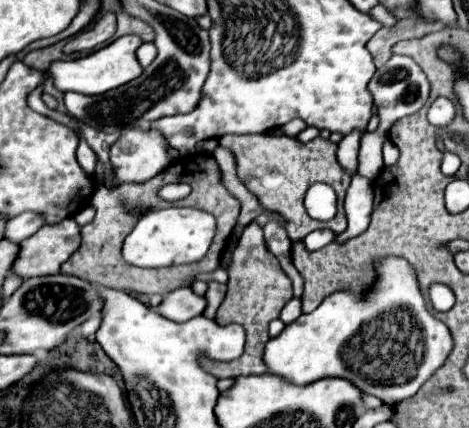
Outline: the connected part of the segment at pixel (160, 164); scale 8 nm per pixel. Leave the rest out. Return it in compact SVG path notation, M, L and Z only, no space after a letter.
M126 130L118 142L112 146L112 166L116 166L116 178L120 182L146 182L166 170L172 164L172 156L168 154L168 142L158 130Z

